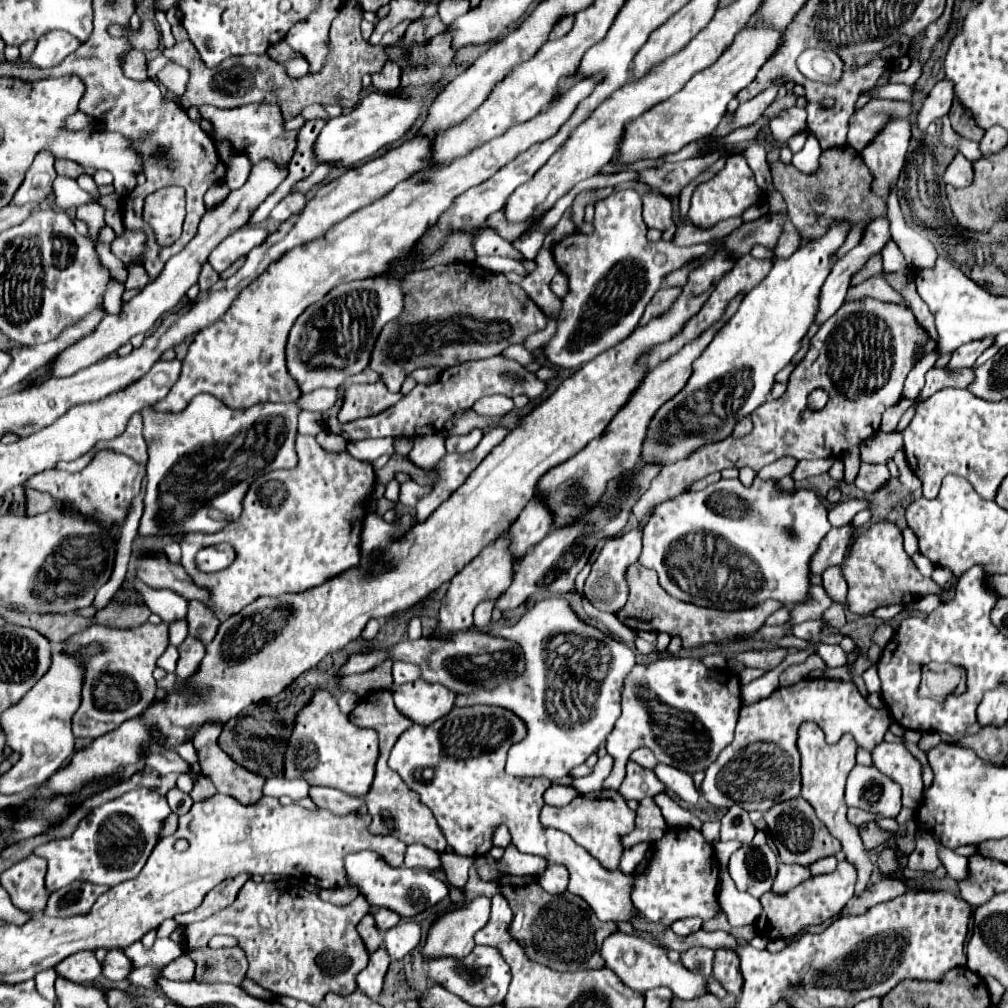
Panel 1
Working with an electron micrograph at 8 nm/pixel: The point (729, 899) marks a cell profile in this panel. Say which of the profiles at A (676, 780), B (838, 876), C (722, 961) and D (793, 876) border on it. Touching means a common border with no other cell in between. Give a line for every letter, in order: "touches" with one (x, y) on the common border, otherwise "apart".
A: apart
B: touches (762, 911)
C: apart
D: apart

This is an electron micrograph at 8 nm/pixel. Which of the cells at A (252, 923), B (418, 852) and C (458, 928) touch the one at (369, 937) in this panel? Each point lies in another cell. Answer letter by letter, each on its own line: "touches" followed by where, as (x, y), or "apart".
A: touches (360, 934)
B: apart
C: apart

